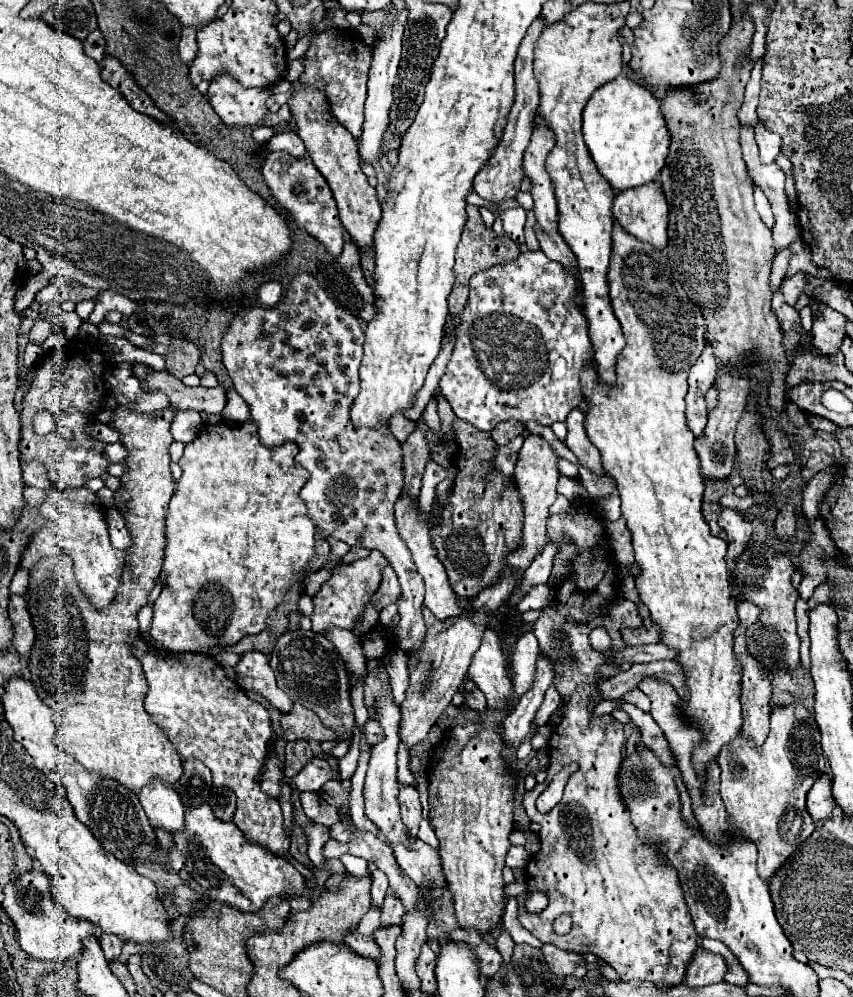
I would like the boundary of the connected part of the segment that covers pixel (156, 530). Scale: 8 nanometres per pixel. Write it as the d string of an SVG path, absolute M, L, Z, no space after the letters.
M116 405L112 413L114 417L108 421L108 427L120 433L120 443L128 451L128 457L122 461L126 473L118 477L120 489L114 493L114 499L134 541L132 547L126 549L128 561L124 563L124 573L120 577L122 583L120 589L116 589L112 605L108 605L108 609L96 609L88 603L88 599L84 599L84 593L80 593L72 571L74 565L68 555L58 553L40 559L36 563L36 569L32 569L30 573L30 585L26 591L28 613L36 629L36 645L32 645L28 669L32 673L36 693L54 711L54 721L58 725L58 747L80 761L86 769L104 773L110 779L116 779L120 785L126 785L132 791L140 791L142 785L152 781L152 777L160 779L164 785L174 785L182 775L182 763L176 749L170 745L164 729L160 729L160 725L154 725L150 713L144 709L144 693L148 693L148 683L144 681L140 661L132 657L132 641L136 641L138 633L136 613L146 605L146 599L154 589L154 583L162 569L166 545L164 517L168 513L168 501L176 489L168 467L168 447L174 441L170 435L174 405L168 405L168 409L162 409L160 413L132 413L132 409Z

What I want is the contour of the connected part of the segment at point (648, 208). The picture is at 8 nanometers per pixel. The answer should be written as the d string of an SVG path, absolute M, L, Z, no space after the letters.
M652 181L652 183L644 185L644 187L620 191L614 197L612 213L614 213L614 219L620 221L620 225L628 233L638 237L640 241L646 241L646 243L654 245L656 249L666 247L666 243L668 243L668 203L666 203L664 191L660 189L658 181Z

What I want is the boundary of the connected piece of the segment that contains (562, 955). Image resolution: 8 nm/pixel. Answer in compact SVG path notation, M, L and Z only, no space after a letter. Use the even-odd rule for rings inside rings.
M544 945L542 953L544 953L546 963L548 963L548 967L554 975L562 975L562 977L572 975L572 977L578 977L578 979L582 979L586 975L582 955L566 953L566 951L558 949L554 945Z

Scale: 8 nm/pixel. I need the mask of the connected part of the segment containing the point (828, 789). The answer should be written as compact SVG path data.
M822 775L812 789L808 791L808 813L814 821L824 821L832 817L832 809L836 807L836 801L832 797L832 779L830 775Z

